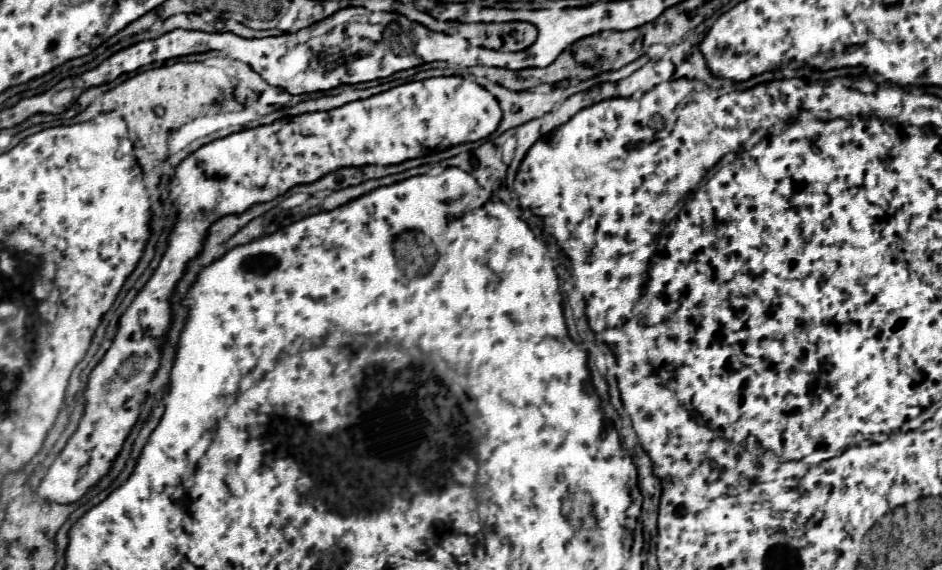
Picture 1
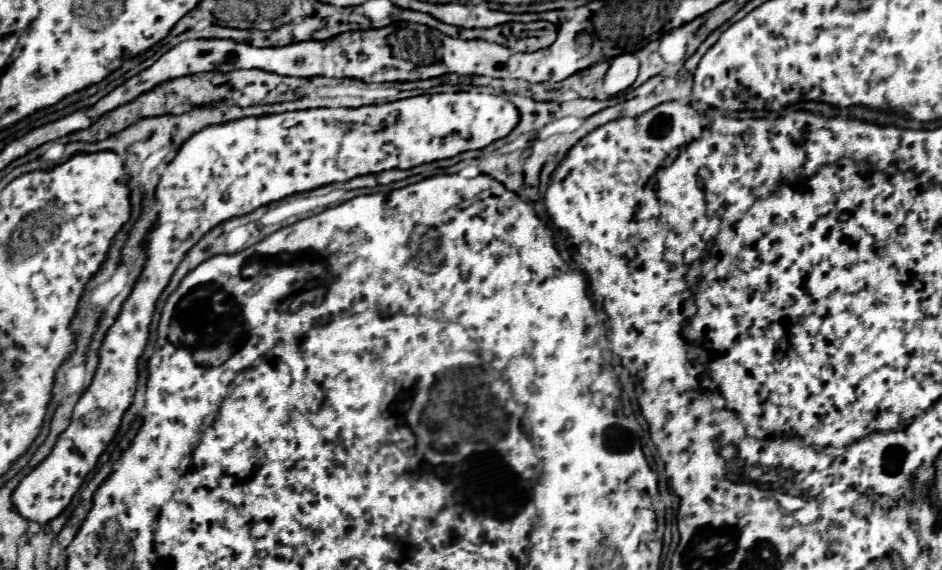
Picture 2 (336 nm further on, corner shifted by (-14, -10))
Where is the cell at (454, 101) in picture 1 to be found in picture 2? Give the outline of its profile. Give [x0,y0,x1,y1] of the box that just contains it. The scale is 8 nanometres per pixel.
[13,92,519,524]

